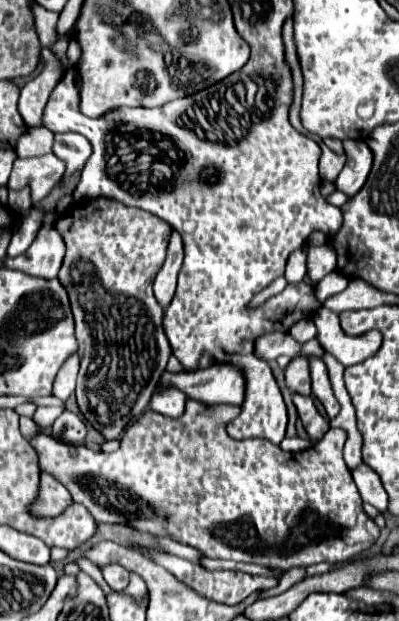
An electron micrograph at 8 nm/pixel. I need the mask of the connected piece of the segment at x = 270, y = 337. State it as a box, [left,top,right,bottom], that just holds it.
[257,332,323,360]

